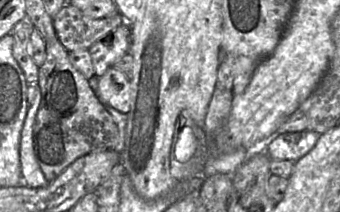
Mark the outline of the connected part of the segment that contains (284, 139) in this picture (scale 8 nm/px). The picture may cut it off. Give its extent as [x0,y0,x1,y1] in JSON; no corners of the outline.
[264,130,320,162]

